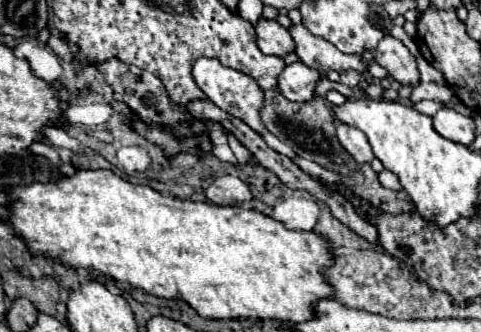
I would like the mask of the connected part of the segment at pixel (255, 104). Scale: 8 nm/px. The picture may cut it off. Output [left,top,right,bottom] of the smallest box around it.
[192,57,296,159]

